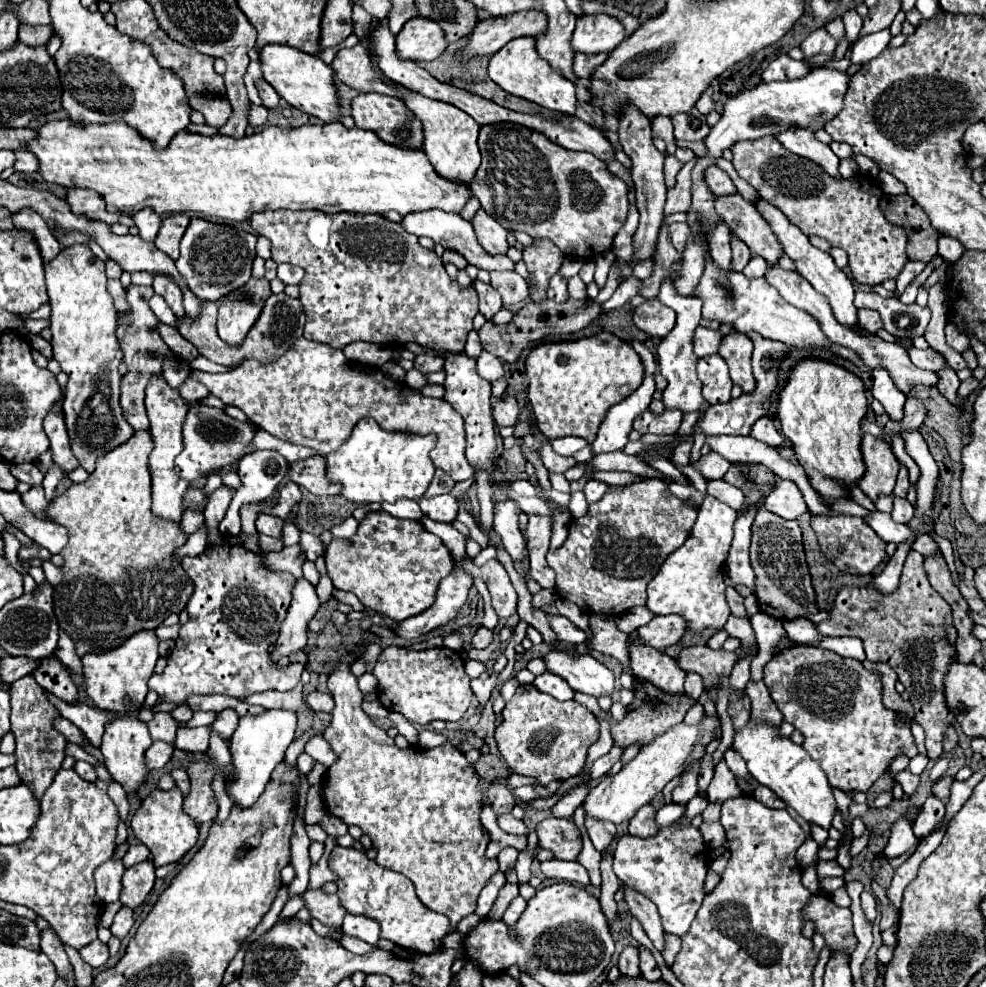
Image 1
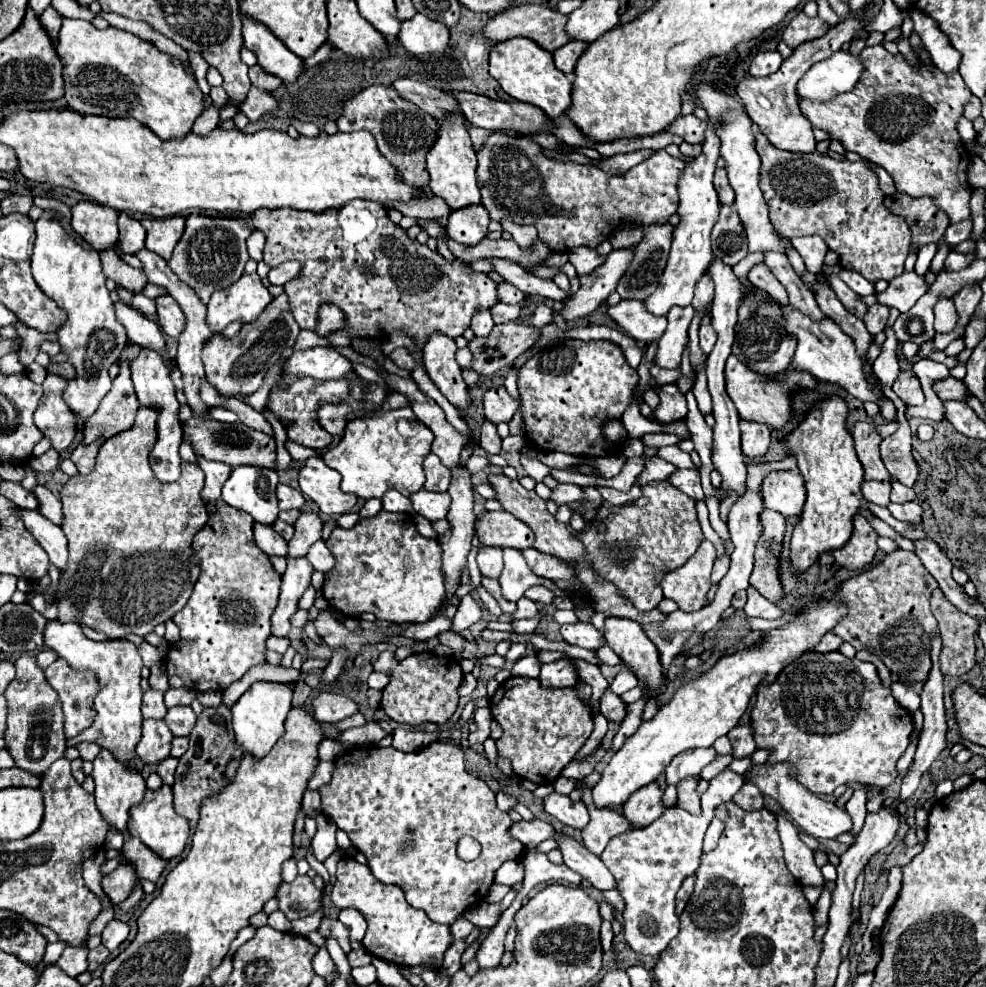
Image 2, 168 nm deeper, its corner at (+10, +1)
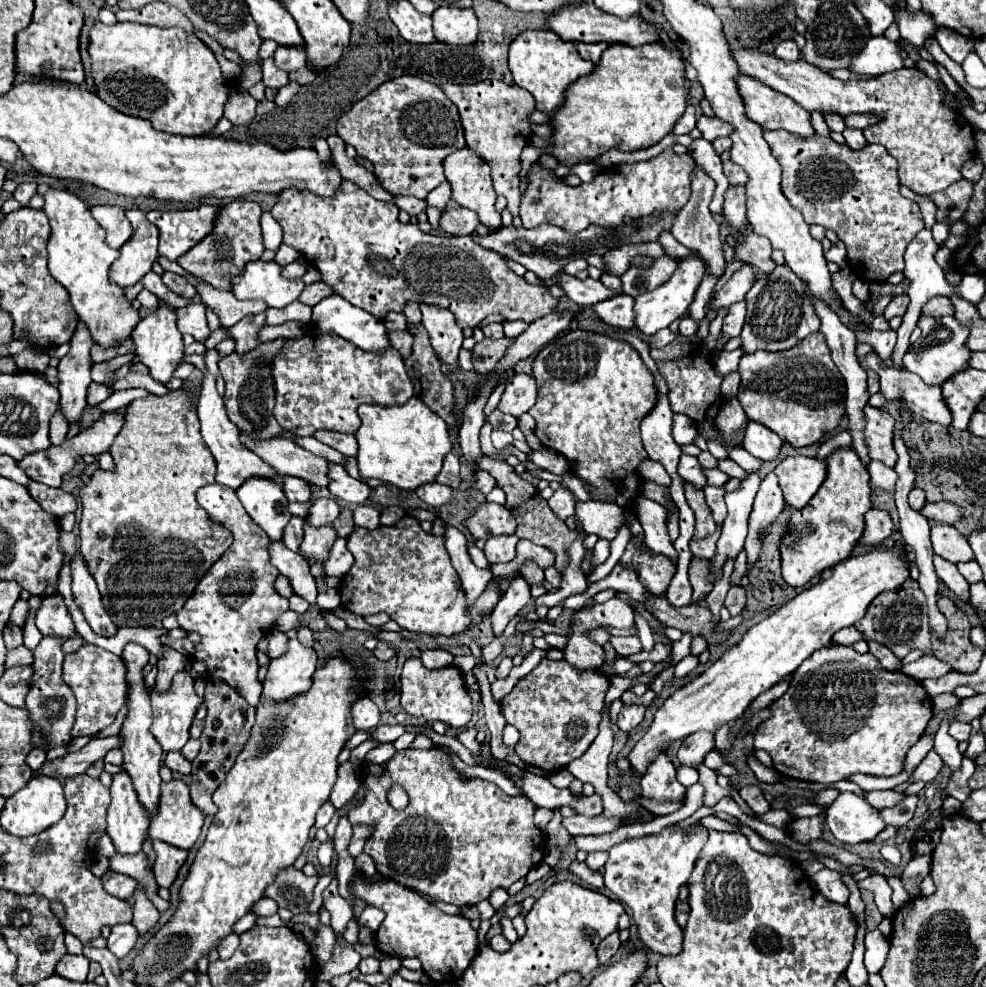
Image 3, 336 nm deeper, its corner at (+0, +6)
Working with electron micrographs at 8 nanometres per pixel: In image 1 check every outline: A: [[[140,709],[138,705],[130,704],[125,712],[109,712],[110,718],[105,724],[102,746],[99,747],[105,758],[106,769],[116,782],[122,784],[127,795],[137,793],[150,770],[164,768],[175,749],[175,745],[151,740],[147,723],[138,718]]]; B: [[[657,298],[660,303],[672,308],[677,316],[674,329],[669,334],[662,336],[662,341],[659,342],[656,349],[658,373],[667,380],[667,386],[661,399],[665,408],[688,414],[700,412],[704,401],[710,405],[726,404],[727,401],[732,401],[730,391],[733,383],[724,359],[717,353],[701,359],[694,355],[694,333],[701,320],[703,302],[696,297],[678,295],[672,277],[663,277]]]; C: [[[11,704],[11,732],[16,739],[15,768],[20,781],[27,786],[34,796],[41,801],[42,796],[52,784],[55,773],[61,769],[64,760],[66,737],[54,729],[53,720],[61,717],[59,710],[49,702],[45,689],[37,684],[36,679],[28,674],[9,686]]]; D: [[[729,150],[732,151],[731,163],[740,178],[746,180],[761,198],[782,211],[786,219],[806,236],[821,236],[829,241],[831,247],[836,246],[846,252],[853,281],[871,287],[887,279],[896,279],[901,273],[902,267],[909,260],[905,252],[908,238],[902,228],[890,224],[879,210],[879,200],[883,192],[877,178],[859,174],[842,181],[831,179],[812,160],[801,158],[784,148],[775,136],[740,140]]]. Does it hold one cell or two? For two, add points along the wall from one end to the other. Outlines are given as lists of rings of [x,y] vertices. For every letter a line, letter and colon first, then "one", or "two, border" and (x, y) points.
A: two, border (153, 741), (143, 752), (145, 768), (148, 771)
B: two, border (699, 359), (696, 362), (696, 374), (702, 384), (701, 393), (705, 400)
C: one
D: one

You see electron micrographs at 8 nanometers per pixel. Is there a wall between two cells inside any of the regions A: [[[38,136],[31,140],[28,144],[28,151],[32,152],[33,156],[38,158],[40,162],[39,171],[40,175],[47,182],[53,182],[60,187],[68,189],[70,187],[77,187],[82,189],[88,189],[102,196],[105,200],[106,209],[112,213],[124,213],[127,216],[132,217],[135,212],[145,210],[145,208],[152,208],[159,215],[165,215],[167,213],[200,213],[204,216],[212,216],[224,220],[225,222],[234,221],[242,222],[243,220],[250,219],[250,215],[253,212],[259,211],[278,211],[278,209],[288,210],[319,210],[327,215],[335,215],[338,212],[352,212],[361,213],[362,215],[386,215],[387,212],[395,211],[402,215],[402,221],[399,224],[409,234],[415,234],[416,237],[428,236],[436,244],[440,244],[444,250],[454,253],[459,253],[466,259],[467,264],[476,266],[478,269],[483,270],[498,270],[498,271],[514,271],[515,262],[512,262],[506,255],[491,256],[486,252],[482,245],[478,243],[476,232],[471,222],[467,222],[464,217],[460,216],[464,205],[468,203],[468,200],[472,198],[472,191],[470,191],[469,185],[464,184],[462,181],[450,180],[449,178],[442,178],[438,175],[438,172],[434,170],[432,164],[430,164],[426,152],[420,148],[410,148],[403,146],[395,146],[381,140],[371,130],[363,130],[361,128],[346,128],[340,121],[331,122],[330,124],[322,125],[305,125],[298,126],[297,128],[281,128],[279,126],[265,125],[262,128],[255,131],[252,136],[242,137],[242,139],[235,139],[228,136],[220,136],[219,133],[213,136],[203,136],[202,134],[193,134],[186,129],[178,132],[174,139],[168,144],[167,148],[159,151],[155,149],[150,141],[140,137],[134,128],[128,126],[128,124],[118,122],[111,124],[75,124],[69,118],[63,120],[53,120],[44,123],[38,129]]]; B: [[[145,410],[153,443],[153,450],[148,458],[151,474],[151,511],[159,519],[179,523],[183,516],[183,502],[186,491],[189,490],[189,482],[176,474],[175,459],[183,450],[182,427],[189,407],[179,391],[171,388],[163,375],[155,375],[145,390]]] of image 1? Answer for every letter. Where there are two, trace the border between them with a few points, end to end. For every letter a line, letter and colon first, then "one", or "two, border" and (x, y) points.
A: two, border (459, 215), (442, 209), (432, 208), (412, 211), (403, 217)
B: one

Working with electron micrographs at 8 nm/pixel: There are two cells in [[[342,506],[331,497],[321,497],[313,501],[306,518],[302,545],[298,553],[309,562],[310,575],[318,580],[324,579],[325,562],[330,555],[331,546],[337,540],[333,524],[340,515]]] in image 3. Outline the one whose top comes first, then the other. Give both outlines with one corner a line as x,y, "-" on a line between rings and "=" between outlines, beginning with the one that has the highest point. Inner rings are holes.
321,497
313,501
306,518
306,523
314,528
333,526
338,515
340,515
342,506
339,501
331,497
=
305,523
303,542
298,553
309,562
310,575
315,578
315,583
327,576
324,569
325,562
335,540
337,540
337,535
333,526
314,528

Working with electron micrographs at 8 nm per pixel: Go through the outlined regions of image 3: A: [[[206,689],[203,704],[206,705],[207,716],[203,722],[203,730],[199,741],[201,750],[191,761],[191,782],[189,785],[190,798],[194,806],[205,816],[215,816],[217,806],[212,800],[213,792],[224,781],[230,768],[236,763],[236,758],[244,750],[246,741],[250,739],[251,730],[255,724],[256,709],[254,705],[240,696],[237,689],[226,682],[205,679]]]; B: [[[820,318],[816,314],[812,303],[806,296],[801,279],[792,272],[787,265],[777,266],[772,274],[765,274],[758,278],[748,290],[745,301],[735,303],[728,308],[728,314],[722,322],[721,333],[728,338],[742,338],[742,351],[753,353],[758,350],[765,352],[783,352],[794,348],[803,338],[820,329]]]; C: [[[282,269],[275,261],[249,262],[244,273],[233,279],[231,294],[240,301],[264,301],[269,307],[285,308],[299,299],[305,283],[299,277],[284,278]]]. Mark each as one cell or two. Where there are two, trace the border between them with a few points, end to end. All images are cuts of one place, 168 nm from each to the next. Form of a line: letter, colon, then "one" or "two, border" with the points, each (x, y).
A: one
B: two, border (745, 300), (746, 313), (740, 335)
C: one

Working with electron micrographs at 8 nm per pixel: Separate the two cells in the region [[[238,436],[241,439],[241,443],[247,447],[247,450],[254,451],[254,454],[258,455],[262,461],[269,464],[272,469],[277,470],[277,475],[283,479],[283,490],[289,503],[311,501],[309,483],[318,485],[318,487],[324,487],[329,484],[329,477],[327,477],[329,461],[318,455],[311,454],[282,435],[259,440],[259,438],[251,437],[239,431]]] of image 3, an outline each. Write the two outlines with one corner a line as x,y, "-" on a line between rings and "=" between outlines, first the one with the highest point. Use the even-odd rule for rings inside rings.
239,431
238,436
247,450
254,451
262,461
277,470
279,477
295,476
318,487
329,484
329,461
311,454
282,435
259,440
=
286,476
282,479
283,490
289,503
311,501
309,483
306,483
305,480
295,478
295,476

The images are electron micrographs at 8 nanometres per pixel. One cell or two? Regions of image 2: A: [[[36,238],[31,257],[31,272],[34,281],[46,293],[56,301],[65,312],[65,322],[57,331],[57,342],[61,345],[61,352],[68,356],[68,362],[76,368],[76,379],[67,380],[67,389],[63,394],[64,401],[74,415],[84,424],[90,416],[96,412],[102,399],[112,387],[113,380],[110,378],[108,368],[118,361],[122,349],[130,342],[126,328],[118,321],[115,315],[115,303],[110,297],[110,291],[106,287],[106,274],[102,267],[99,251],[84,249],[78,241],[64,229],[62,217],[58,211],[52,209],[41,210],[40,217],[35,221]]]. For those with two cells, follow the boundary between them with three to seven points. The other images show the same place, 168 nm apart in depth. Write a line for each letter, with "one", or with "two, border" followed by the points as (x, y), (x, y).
A: one

